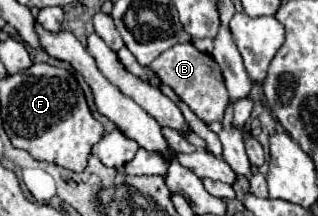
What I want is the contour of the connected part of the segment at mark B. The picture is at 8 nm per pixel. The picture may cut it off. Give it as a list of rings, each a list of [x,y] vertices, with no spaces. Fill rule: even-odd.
[[[179,43],[179,45],[163,51],[151,63],[151,69],[159,75],[159,79],[165,85],[169,85],[181,97],[181,101],[185,101],[191,107],[191,111],[201,121],[205,121],[205,123],[223,121],[225,105],[229,101],[229,93],[225,89],[225,81],[223,81],[221,69],[219,69],[219,65],[215,65],[215,59],[211,55],[201,53],[191,43]]]

